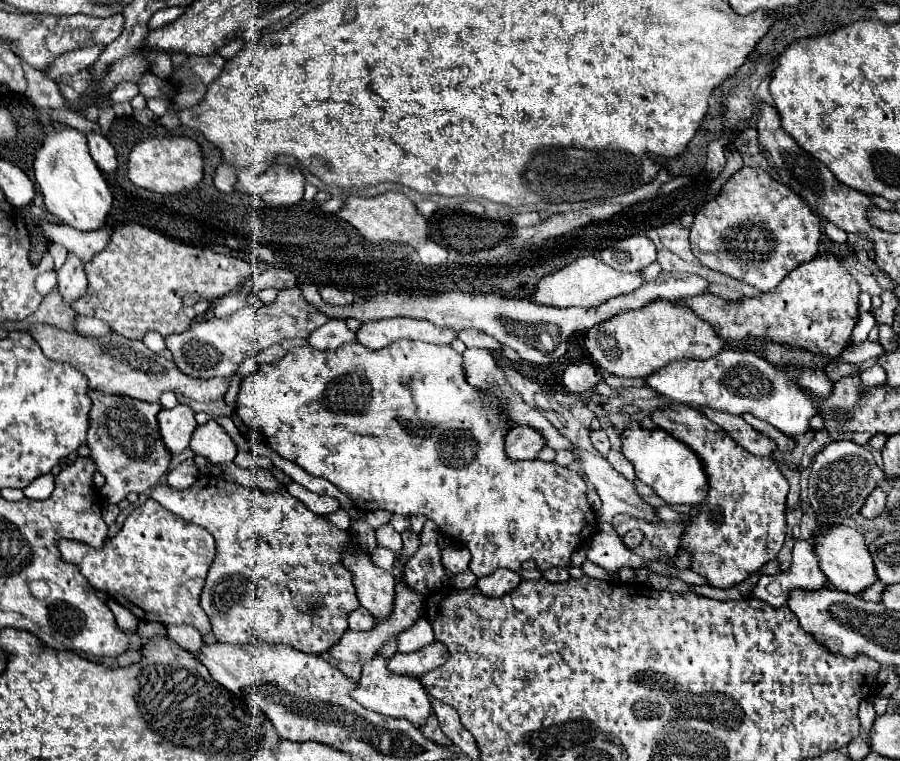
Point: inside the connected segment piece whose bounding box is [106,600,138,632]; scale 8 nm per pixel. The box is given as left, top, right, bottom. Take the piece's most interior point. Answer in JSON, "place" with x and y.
{"place":[125,621]}

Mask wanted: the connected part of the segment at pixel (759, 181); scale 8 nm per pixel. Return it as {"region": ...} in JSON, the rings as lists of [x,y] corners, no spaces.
{"region":[[[748,166],[740,168],[736,174],[728,178],[718,198],[712,200],[700,214],[696,214],[694,224],[690,228],[692,254],[706,268],[722,272],[734,280],[746,282],[754,286],[758,292],[774,290],[790,270],[812,260],[818,254],[818,240],[820,220],[816,218],[816,214],[812,214],[812,210],[808,210],[806,202],[782,182],[770,178],[766,170]]]}

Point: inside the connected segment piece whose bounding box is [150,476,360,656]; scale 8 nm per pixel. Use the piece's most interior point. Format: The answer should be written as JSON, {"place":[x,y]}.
{"place":[278,576]}

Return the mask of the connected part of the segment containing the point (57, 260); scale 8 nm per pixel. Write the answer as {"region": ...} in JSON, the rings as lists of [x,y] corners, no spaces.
{"region":[[[50,242],[48,251],[54,259],[54,268],[58,270],[65,263],[68,251],[61,245]]]}

